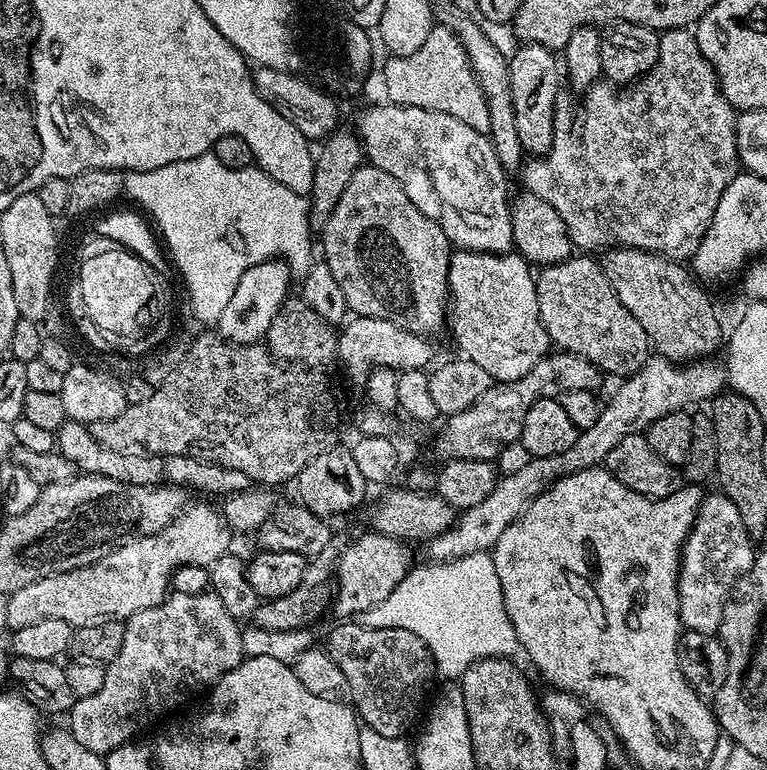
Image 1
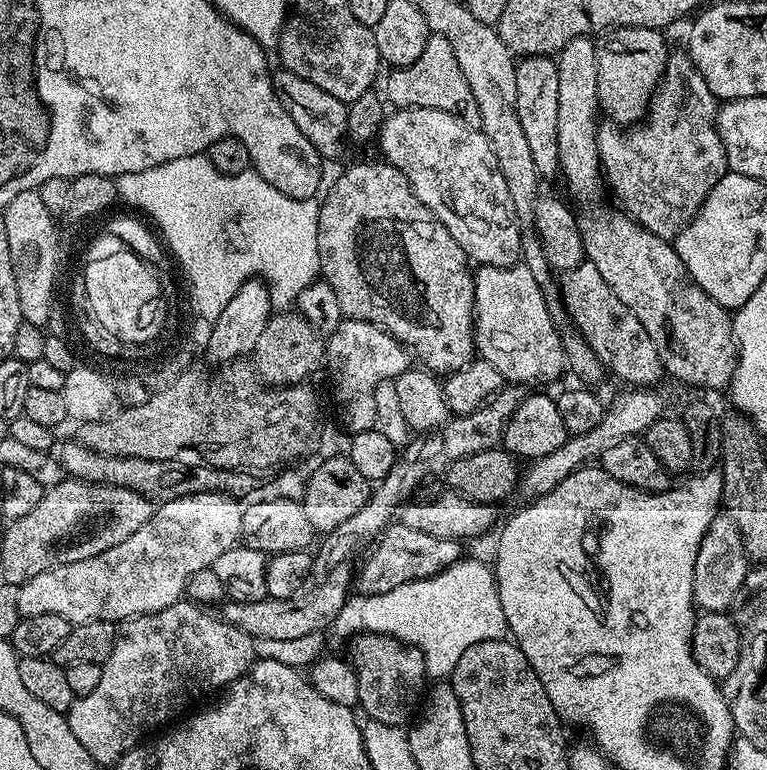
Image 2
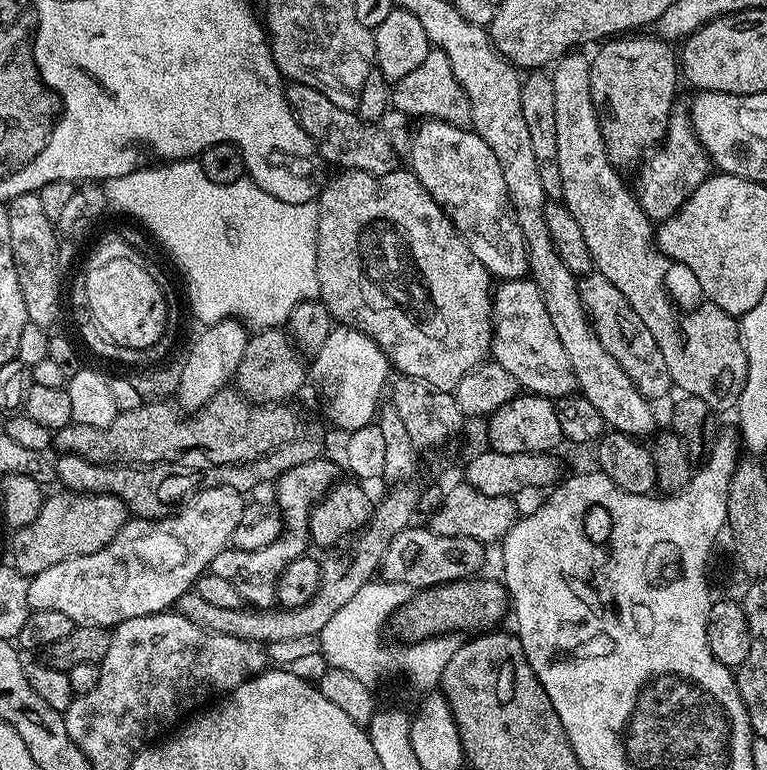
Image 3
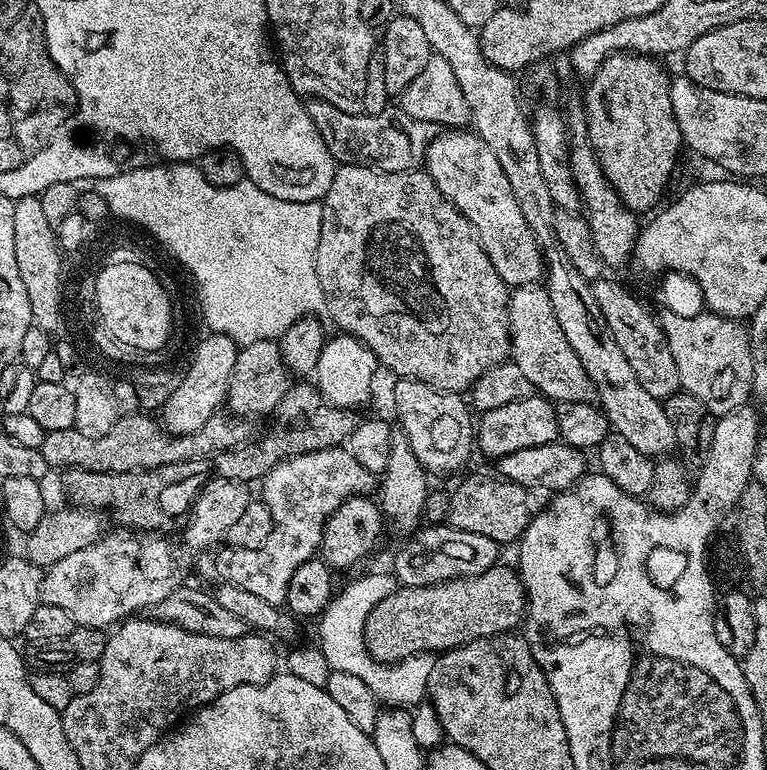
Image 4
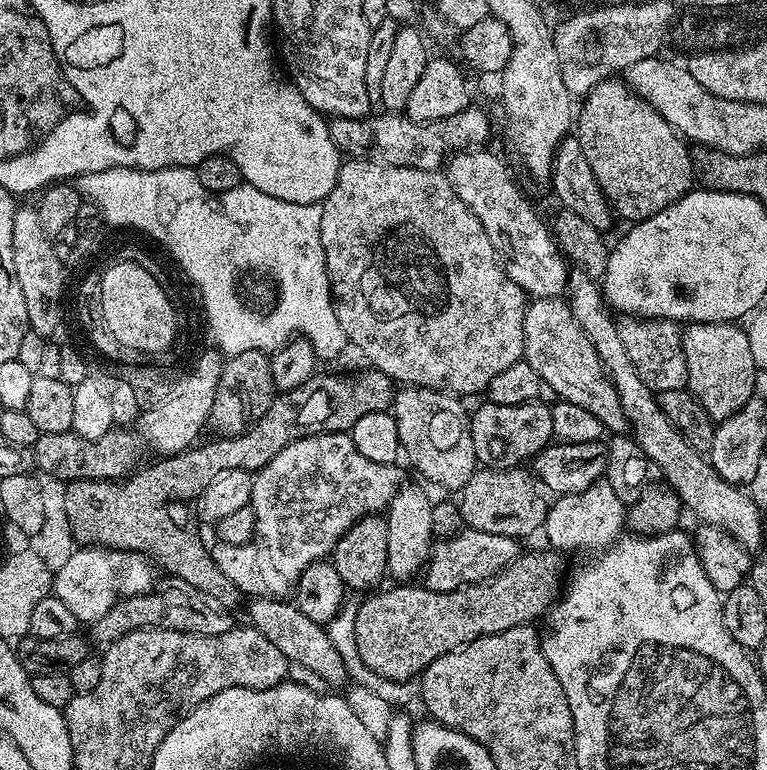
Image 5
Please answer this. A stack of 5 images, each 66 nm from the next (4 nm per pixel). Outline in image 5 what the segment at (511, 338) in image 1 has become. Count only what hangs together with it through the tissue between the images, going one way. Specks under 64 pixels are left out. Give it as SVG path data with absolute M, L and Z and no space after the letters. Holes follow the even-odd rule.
M541 296L525 307L524 359L534 366L534 370L538 370L538 374L542 374L559 399L590 410L590 414L594 414L594 418L598 418L609 433L624 434L629 431L628 419L622 410L616 387L600 364L590 338L568 309L567 299Z

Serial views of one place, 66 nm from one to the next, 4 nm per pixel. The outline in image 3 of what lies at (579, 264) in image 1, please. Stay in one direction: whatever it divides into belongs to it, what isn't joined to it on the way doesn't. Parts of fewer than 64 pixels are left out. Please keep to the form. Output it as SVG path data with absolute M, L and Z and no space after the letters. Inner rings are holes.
M591 271L579 281L580 301L588 312L588 319L592 322L592 329L598 334L598 342L610 350L614 362L626 370L630 382L638 386L638 390L650 402L657 402L668 391L673 391L672 375L666 370L666 358L662 358L662 350L658 342L654 342L654 334L646 330L646 322L634 314L634 310L626 302L622 290L610 282L598 271Z

